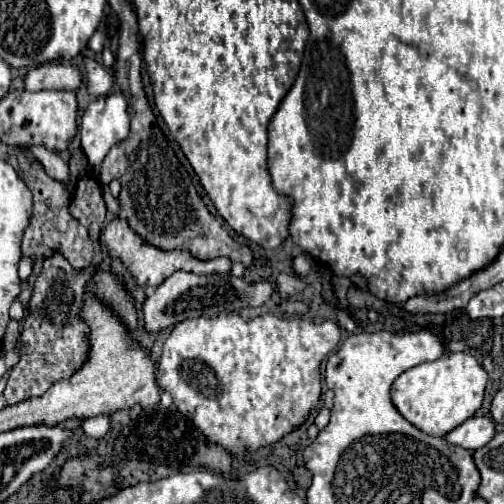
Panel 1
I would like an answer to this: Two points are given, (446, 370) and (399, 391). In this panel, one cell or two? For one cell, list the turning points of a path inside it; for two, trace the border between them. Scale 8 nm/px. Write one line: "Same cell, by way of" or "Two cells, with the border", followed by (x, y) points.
Same cell, by way of (442, 379)

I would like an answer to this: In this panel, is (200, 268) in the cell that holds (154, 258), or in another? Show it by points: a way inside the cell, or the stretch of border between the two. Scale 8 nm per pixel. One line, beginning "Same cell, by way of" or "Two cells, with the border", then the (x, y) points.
Same cell, by way of (197, 266)

